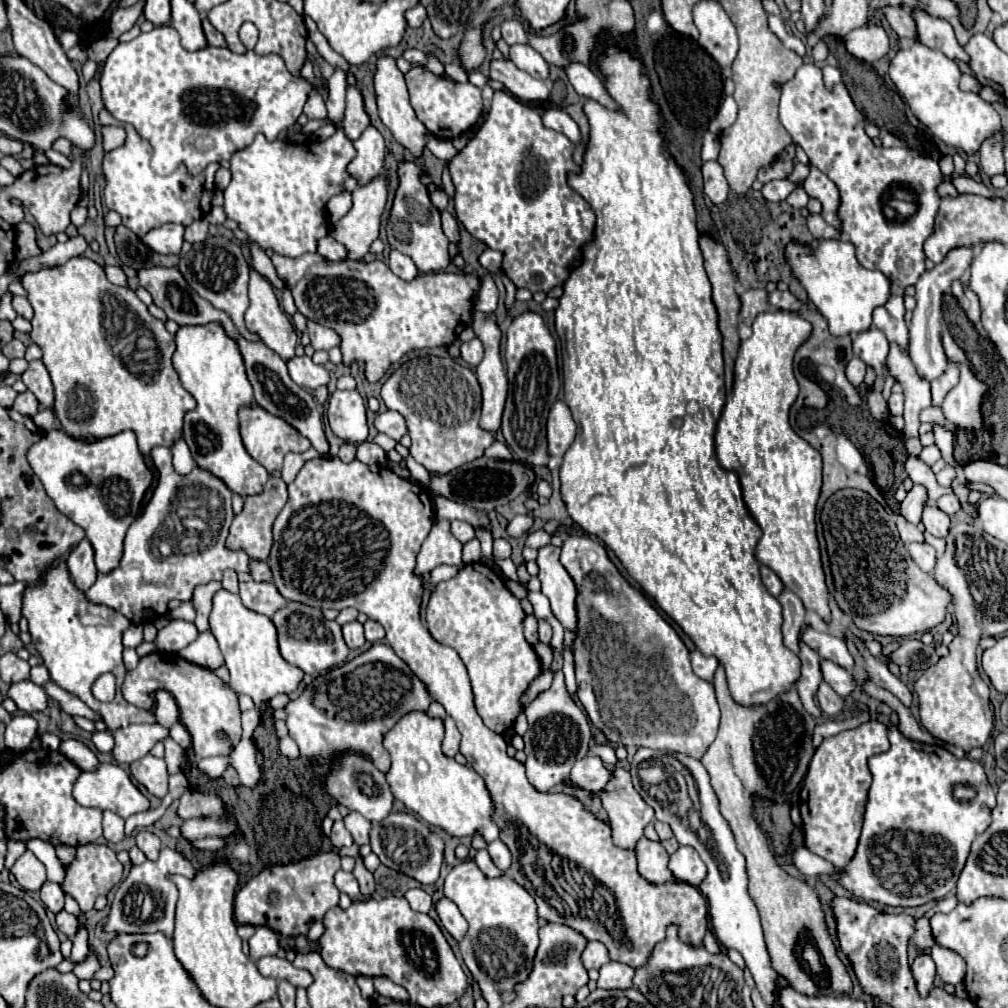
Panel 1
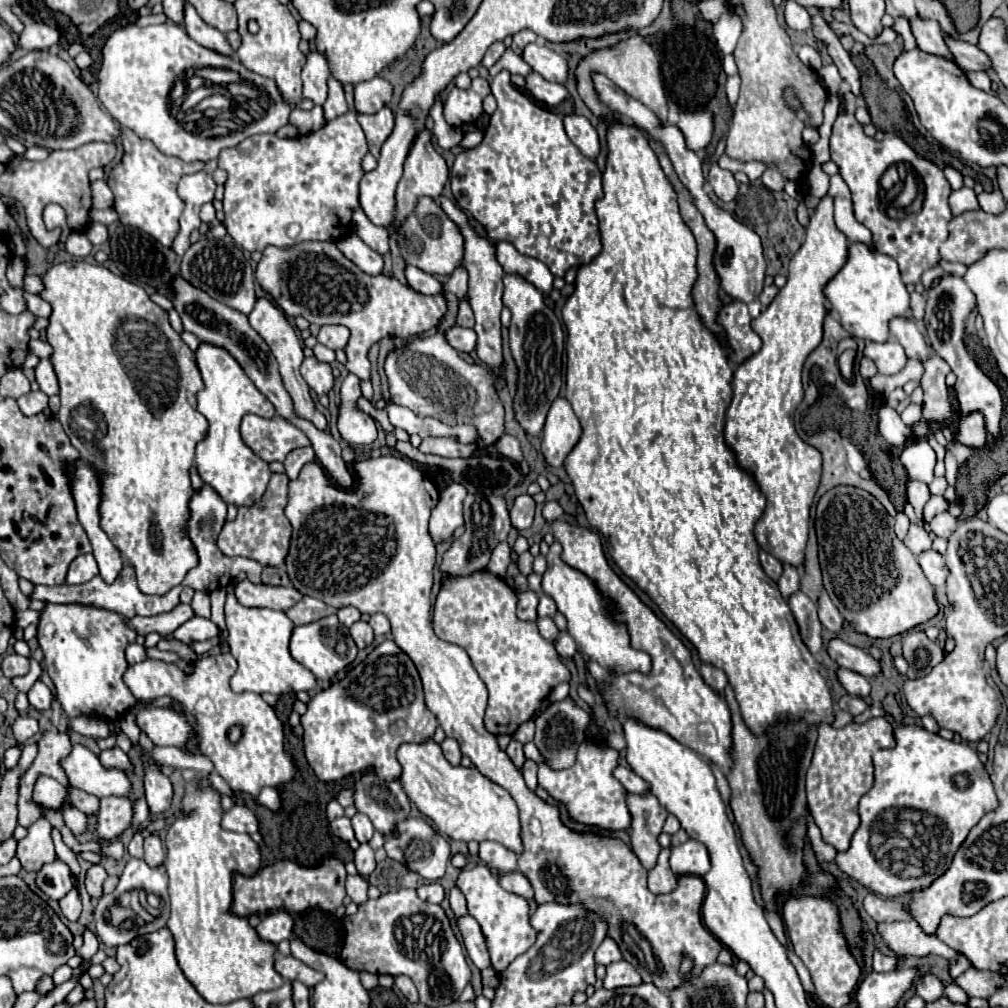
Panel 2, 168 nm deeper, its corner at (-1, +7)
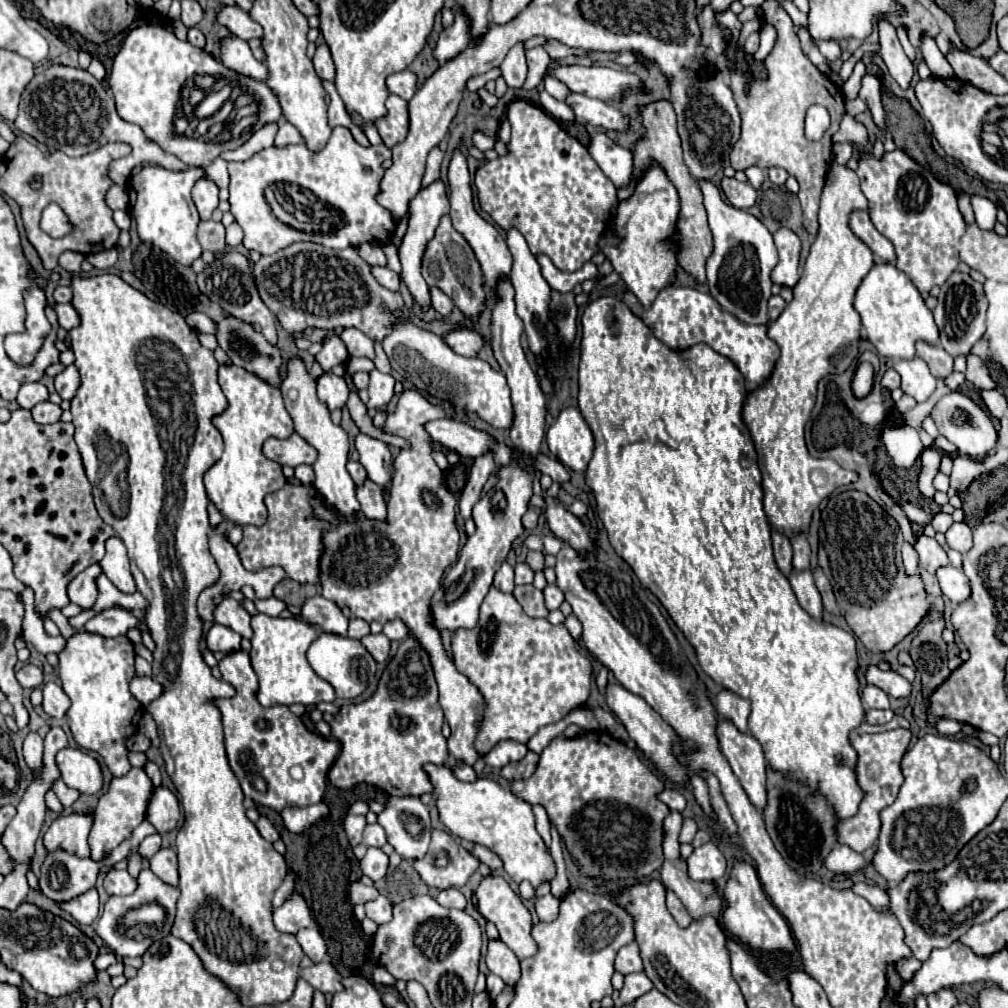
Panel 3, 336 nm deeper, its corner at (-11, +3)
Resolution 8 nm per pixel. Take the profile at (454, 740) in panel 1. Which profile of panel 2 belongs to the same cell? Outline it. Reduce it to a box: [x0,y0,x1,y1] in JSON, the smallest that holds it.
[441,737,461,767]

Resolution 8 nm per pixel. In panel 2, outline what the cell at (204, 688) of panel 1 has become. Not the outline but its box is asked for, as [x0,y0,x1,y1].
[123,653,297,797]

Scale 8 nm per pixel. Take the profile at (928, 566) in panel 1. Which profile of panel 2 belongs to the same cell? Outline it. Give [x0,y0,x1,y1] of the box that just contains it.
[917,549,949,589]

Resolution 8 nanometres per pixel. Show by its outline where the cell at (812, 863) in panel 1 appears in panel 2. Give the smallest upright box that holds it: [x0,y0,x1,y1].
[835,715,997,897]

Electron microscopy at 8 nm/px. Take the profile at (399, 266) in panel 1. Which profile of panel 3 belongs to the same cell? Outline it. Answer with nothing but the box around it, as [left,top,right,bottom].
[429,287,453,315]

